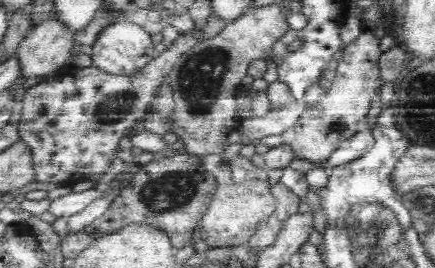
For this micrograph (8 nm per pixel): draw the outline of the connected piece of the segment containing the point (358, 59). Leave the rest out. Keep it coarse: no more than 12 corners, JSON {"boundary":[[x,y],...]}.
{"boundary":[[358,33],[292,126],[262,137],[328,160],[359,132],[380,77],[380,39]]}

